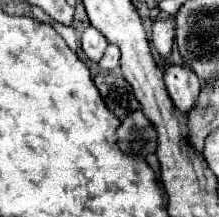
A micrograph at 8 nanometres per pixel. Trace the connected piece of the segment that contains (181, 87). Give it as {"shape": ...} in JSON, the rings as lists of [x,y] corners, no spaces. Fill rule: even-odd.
{"shape":[[[167,65],[165,67],[165,85],[167,85],[169,97],[175,109],[179,113],[189,113],[201,93],[201,85],[195,73],[191,73],[191,69],[181,67],[181,65]]]}

